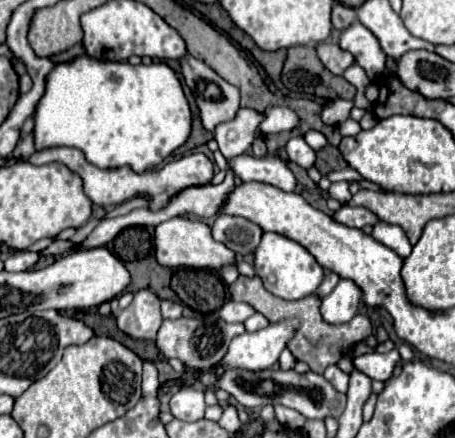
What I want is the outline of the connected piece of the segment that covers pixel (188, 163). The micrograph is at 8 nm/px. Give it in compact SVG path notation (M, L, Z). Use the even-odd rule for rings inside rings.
M45 148L45 150L39 150L39 152L35 152L35 154L29 156L29 162L35 164L35 166L49 164L53 160L65 164L67 168L71 168L73 172L77 172L83 178L83 184L87 186L85 188L85 194L95 204L115 206L115 204L121 204L121 202L125 202L125 200L129 200L129 198L133 198L137 194L149 194L153 198L151 204L149 204L149 210L153 210L153 212L155 210L161 210L177 190L187 188L187 186L193 186L193 184L207 184L211 180L211 176L213 176L213 164L211 164L211 160L205 154L191 154L191 156L185 156L181 160L169 162L161 170L147 170L143 174L135 174L129 168L101 170L101 168L89 164L79 148Z

